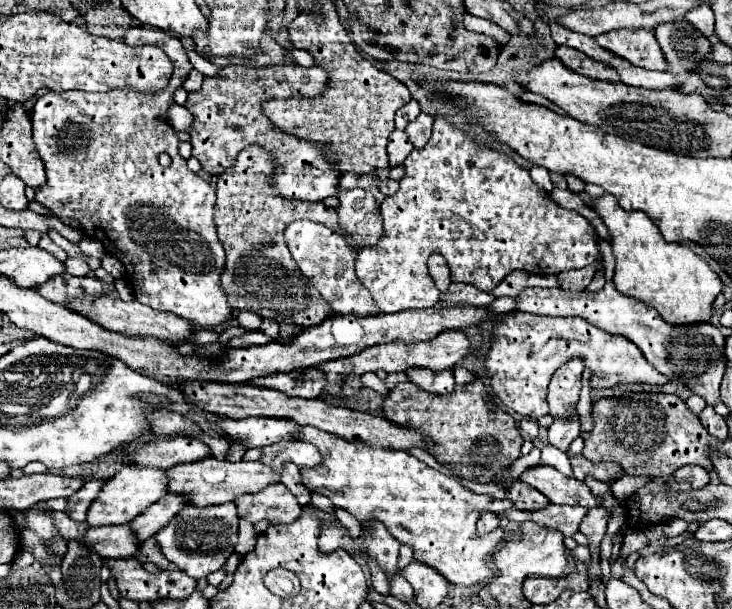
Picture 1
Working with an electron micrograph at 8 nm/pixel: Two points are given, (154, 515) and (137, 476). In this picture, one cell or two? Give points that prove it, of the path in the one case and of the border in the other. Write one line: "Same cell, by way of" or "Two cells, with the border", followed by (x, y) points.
Two cells, with the border (131, 523), (147, 510), (149, 506), (155, 505), (155, 502), (159, 502), (161, 498), (166, 497), (170, 491)

